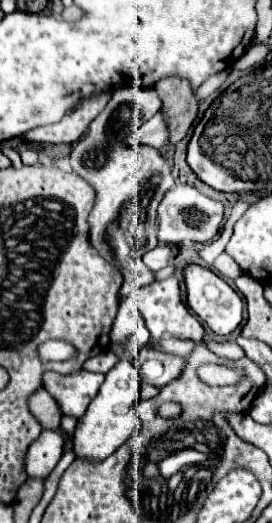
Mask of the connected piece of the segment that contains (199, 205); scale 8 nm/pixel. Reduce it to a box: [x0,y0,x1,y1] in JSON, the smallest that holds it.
[159,185,223,243]

